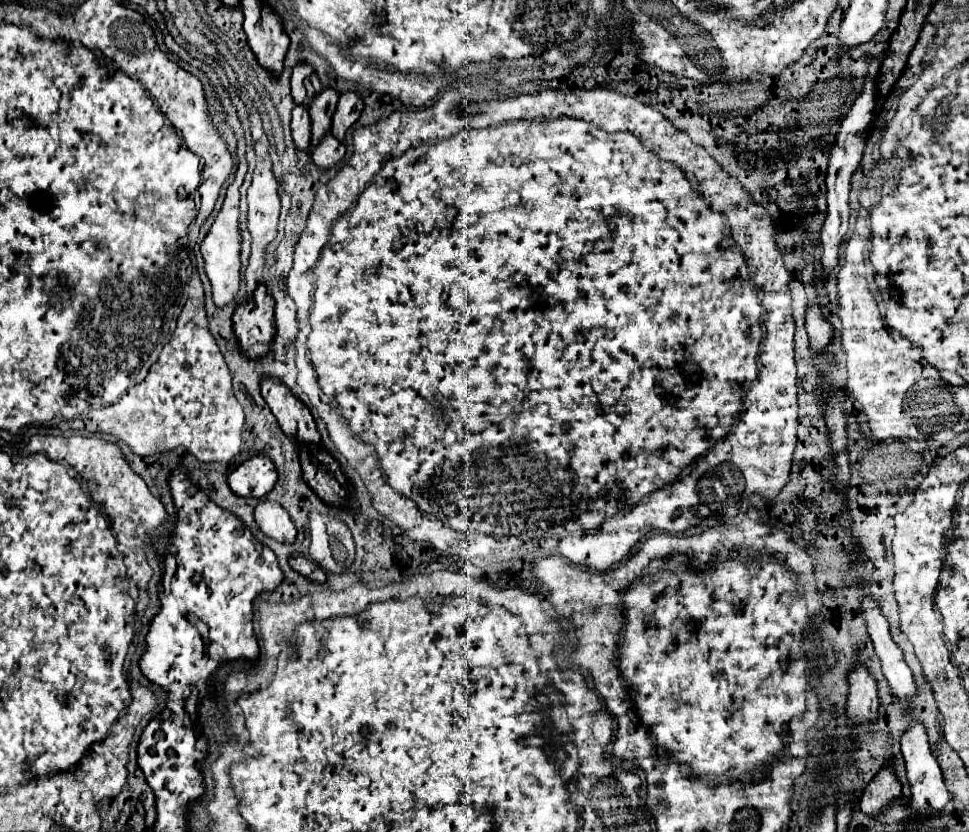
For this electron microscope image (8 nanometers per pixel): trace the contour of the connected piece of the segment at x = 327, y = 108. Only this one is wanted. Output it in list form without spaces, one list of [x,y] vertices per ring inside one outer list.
[[[324,88],[320,96],[310,104],[310,118],[312,118],[312,144],[316,144],[326,132],[330,132],[332,116],[338,104],[340,92],[334,88]]]

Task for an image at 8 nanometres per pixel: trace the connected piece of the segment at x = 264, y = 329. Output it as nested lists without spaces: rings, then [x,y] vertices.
[[[260,284],[250,300],[242,302],[234,310],[234,332],[248,358],[260,358],[268,354],[276,324],[274,324],[274,298],[268,294],[266,284]]]

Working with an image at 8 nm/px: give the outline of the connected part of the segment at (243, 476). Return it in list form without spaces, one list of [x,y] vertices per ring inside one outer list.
[[[252,456],[230,472],[228,484],[232,492],[238,496],[262,498],[272,490],[276,478],[276,466],[268,456]]]

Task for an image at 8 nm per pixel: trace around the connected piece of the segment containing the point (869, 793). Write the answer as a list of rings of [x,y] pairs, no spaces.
[[[886,766],[864,788],[862,798],[860,798],[860,810],[864,814],[880,814],[888,802],[902,796],[900,790],[902,790],[902,784],[900,784],[896,772],[890,766]]]

